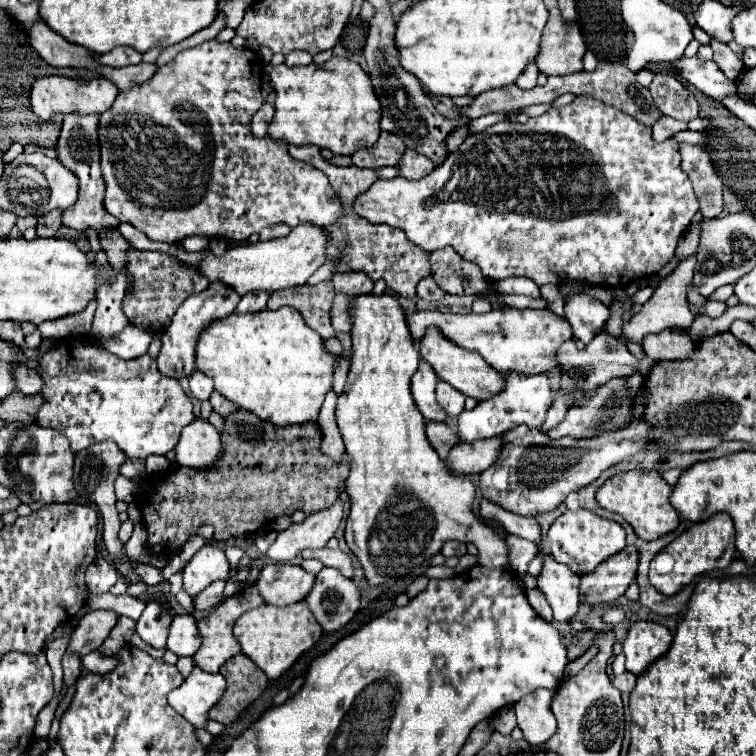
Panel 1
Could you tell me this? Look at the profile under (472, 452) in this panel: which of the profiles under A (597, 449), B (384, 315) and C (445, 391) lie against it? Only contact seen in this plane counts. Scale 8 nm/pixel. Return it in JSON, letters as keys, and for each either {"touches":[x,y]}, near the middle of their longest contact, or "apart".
{"A":{"touches":[498,458]},"B":{"touches":[453,471]},"C":"apart"}

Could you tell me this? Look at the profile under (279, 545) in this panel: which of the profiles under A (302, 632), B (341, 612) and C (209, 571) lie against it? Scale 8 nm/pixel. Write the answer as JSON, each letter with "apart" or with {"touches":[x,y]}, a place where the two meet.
{"A":"apart","B":"apart","C":"apart"}

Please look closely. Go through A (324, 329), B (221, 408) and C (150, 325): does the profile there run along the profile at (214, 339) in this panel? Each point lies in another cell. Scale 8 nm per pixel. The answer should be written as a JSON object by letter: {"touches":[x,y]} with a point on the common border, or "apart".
{"A":{"touches":[302,317]},"B":{"touches":[228,399]},"C":"apart"}

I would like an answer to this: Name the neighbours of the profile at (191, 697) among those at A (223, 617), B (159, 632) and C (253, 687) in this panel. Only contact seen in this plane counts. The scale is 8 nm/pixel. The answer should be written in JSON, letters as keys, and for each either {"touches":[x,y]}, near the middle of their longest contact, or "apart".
{"A":{"touches":[206,671]},"B":"apart","C":{"touches":[222,696]}}

